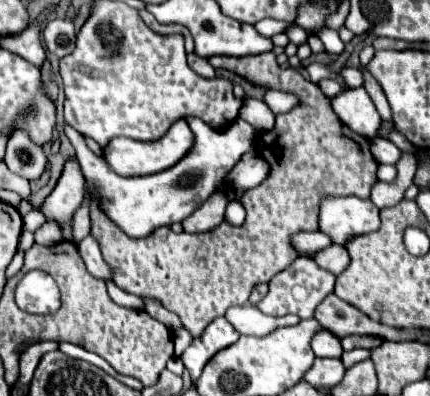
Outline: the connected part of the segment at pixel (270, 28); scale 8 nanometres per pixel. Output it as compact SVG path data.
M265 18L261 22L255 24L255 28L263 34L263 36L275 36L275 34L285 34L291 26L295 26L293 22L283 22L283 20L273 20L273 18Z

